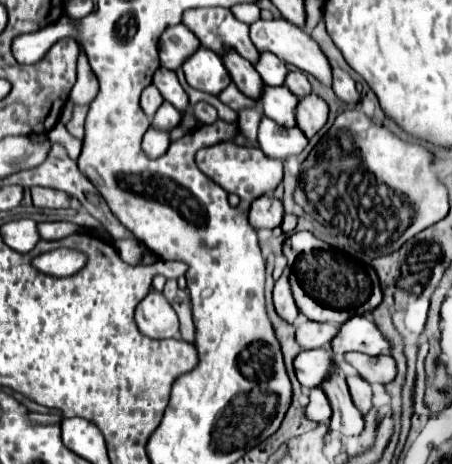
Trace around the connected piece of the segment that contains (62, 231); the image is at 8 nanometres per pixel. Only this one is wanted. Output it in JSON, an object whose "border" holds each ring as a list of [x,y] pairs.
{"border":[[[51,221],[51,223],[37,223],[37,231],[39,231],[41,239],[55,241],[55,239],[63,239],[67,235],[77,233],[79,227],[69,221]]]}

